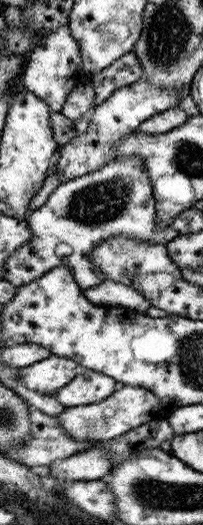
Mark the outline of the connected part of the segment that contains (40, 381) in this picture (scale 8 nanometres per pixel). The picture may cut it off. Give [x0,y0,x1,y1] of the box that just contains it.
[18,354,84,395]

